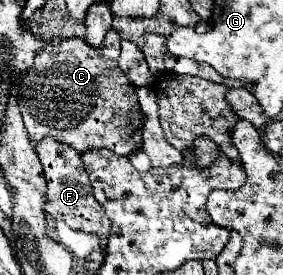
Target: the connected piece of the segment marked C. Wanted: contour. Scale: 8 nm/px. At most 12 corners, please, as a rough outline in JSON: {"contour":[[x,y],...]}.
{"contour":[[76,37],[44,45],[18,91],[32,145],[142,149],[136,87]]}

